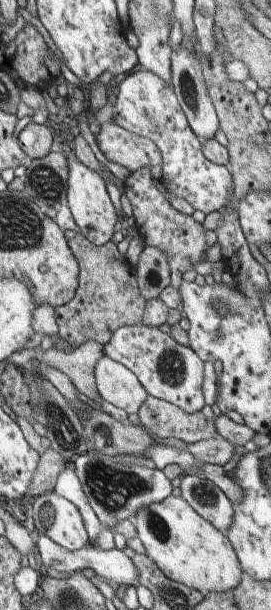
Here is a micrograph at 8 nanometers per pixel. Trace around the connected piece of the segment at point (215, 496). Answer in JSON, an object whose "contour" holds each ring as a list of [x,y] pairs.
{"contour":[[[194,474],[184,475],[179,488],[188,505],[225,535],[232,523],[234,509],[224,491],[213,481]]]}

